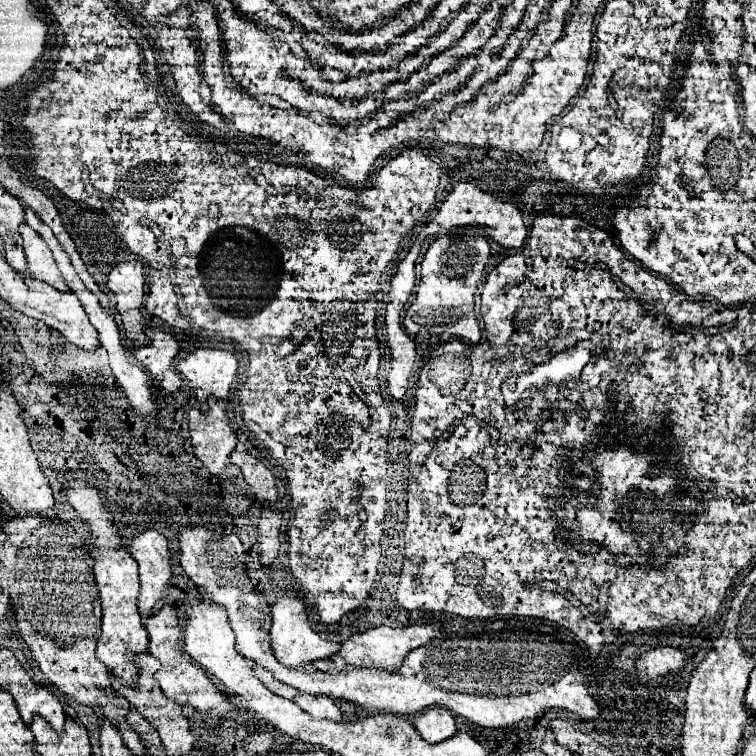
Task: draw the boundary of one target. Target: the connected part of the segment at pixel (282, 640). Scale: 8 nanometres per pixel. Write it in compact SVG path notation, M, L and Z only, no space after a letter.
M282 598L272 606L272 628L270 628L270 644L274 650L274 656L278 658L280 664L294 668L294 670L304 670L308 664L314 664L316 660L330 658L340 650L340 644L336 642L326 642L322 640L308 624L308 618L304 616L304 604L298 598Z

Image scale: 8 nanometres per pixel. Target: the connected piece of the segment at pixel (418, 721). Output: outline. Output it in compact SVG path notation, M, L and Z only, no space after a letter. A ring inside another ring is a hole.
M432 706L426 712L414 718L414 728L422 734L422 738L430 744L442 742L456 734L456 724L452 714L444 706Z

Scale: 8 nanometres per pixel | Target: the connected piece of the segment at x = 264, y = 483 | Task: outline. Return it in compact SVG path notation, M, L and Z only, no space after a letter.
M232 452L230 454L230 462L236 464L247 484L252 488L254 496L262 496L262 500L270 500L276 498L276 478L272 472L264 466L262 460L250 456L250 454L242 454L242 452Z

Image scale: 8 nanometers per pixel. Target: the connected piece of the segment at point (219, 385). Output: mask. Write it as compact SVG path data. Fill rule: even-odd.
M200 348L200 350L192 352L188 358L178 362L178 372L190 380L192 388L202 388L216 398L228 396L230 386L232 386L234 376L236 376L236 370L238 370L236 356L228 350L218 350L218 348Z

